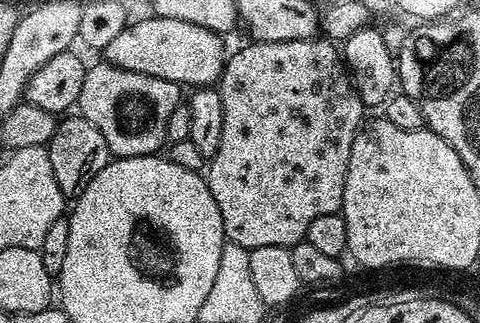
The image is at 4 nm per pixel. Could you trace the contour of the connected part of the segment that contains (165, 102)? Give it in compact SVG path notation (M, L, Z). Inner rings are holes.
M100 63L88 68L81 86L77 109L82 117L89 119L101 135L105 135L105 143L111 148L115 157L149 157L160 152L167 141L169 115L181 104L180 86L173 81L157 79L153 75L145 75L137 71L122 69L116 65Z

